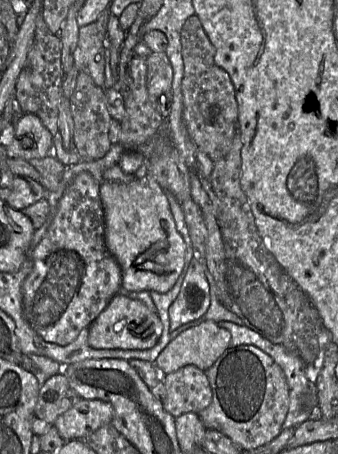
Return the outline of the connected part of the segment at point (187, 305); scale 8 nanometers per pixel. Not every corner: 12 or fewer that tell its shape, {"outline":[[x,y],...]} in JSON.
{"outline":[[193,258],[180,292],[169,307],[170,333],[201,318],[210,306],[210,287]]}

